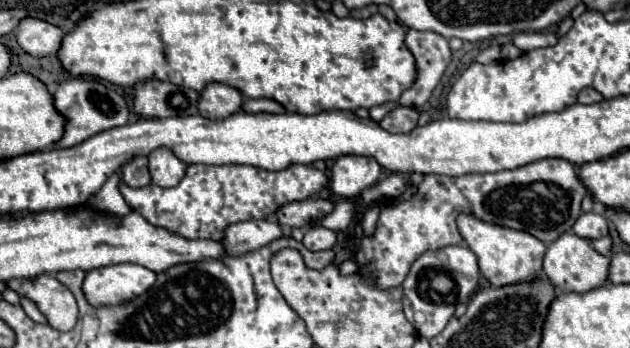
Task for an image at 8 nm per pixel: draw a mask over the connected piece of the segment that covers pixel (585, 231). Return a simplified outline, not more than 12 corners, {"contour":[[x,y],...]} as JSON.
{"contour":[[582,213],[574,233],[582,239],[608,235],[608,221],[598,213]]}

